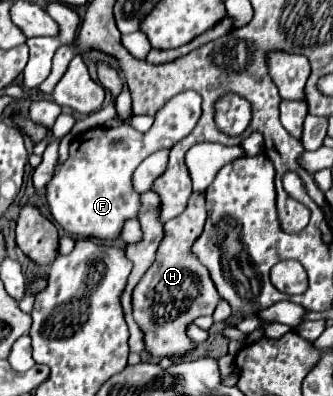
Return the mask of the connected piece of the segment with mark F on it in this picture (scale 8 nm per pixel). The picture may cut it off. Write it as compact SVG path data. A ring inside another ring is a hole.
M183 91L175 95L171 101L165 103L163 109L155 115L155 123L147 133L135 131L131 125L121 125L121 127L95 127L71 141L69 147L69 159L57 169L53 179L47 183L47 205L53 215L53 219L71 235L77 237L93 237L93 239L117 239L121 235L121 229L127 219L137 219L139 209L141 209L141 195L131 187L131 177L133 171L141 165L145 157L151 153L163 149L163 147L173 147L179 139L187 137L193 127L197 125L197 119L202 113L201 96L195 91ZM119 139L115 145L113 141Z

